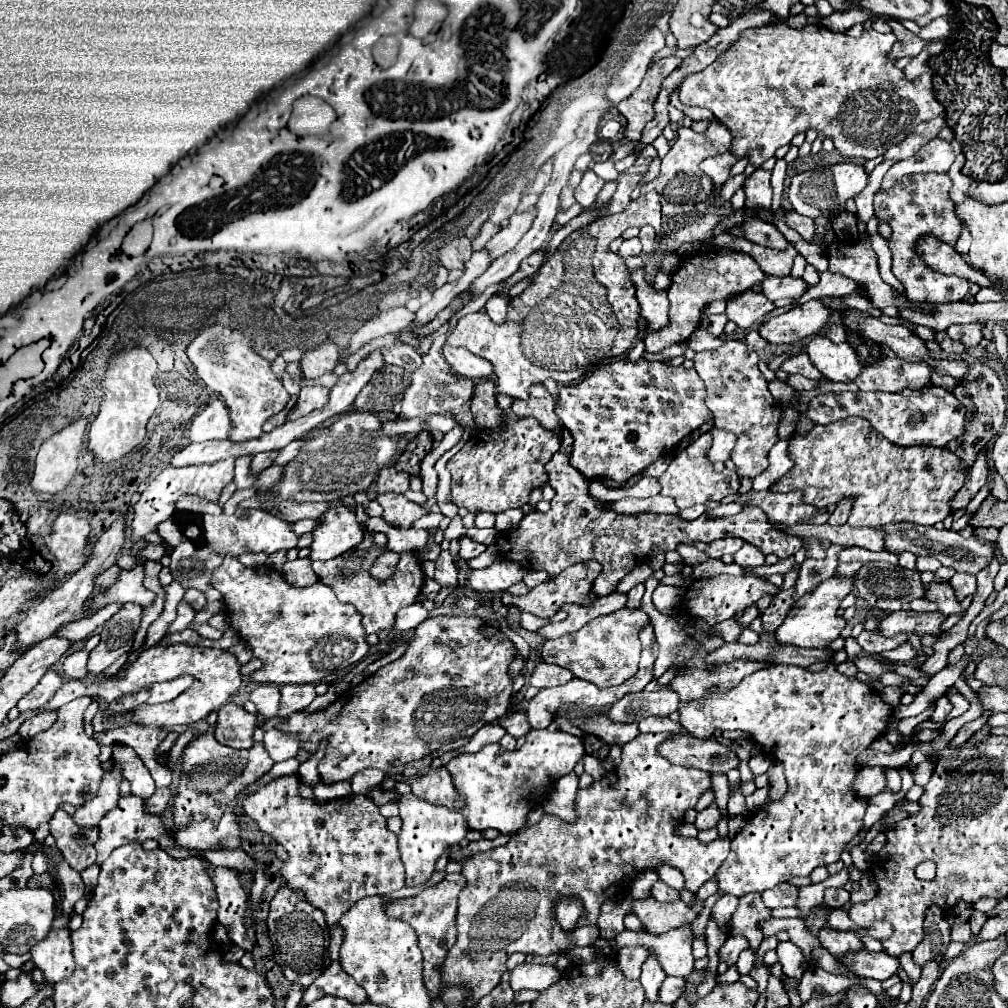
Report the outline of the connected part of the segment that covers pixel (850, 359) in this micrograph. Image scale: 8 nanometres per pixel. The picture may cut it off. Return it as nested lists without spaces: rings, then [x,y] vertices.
[[[817,334],[807,344],[807,354],[821,374],[833,382],[853,382],[863,370],[857,352],[847,342],[833,344],[823,334]]]

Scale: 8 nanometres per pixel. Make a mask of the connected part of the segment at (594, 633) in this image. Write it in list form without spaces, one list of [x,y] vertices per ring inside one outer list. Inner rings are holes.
[[[621,608],[609,616],[599,616],[593,622],[587,622],[581,630],[561,636],[557,640],[545,640],[541,658],[547,664],[567,668],[575,678],[589,680],[599,688],[619,686],[637,672],[641,656],[639,630],[649,624],[649,616],[643,610]]]

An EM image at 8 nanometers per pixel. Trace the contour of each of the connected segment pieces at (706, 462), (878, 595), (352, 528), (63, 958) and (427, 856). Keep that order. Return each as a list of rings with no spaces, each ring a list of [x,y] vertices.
[[[701,434],[689,448],[685,448],[681,454],[677,454],[663,476],[659,478],[661,484],[661,496],[671,496],[679,508],[689,508],[695,504],[707,504],[707,502],[719,502],[729,494],[737,494],[741,480],[735,472],[715,472],[711,460],[707,458],[707,450],[711,446],[711,434]]]
[[[867,562],[855,574],[855,596],[861,598],[869,608],[897,612],[903,604],[913,598],[921,598],[925,588],[917,570],[905,570],[901,566]]]
[[[329,506],[319,518],[317,526],[311,530],[311,560],[329,560],[335,558],[363,538],[363,530],[357,522],[355,508],[349,506]]]
[[[63,926],[51,928],[45,940],[31,948],[33,962],[39,970],[43,970],[45,978],[51,982],[59,982],[73,974],[73,956],[71,956],[71,938],[69,930]]]
[[[407,794],[399,800],[399,810],[403,820],[403,828],[399,834],[399,850],[407,870],[407,886],[423,886],[435,872],[435,862],[439,860],[439,856],[443,856],[447,848],[465,838],[469,830],[467,820],[463,814],[445,806],[429,806],[429,802],[421,802],[413,794]]]

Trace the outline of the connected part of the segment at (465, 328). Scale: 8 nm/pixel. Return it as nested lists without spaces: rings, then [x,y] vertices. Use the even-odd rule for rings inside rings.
[[[649,192],[631,200],[627,210],[575,230],[539,268],[529,288],[509,300],[503,324],[491,322],[485,312],[467,314],[447,342],[465,346],[475,356],[489,360],[497,376],[497,390],[511,398],[527,398],[529,386],[547,378],[563,384],[581,380],[589,370],[597,370],[603,362],[637,344],[639,302],[623,258],[613,254],[609,244],[629,226],[649,224],[659,236],[661,218],[659,194]]]

